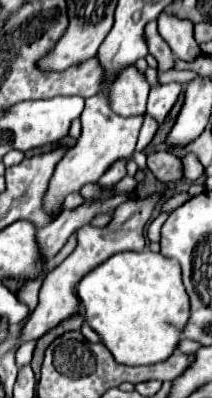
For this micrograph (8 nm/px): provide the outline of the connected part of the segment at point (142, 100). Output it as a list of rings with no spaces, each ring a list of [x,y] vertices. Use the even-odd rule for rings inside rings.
[[[130,65],[112,81],[112,111],[130,117],[130,115],[144,115],[146,113],[146,97],[148,97],[148,81],[146,77]]]

